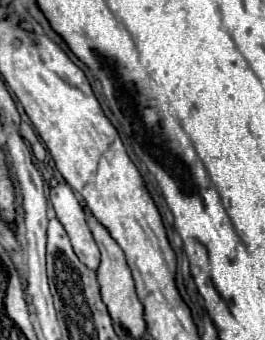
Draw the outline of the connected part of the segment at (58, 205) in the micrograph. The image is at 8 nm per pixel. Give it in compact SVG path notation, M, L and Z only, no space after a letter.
M59 183L51 189L49 199L55 207L57 219L63 223L63 227L71 239L71 245L73 245L79 261L95 271L99 267L99 249L87 227L87 219L81 209L79 197L71 191L69 185Z

